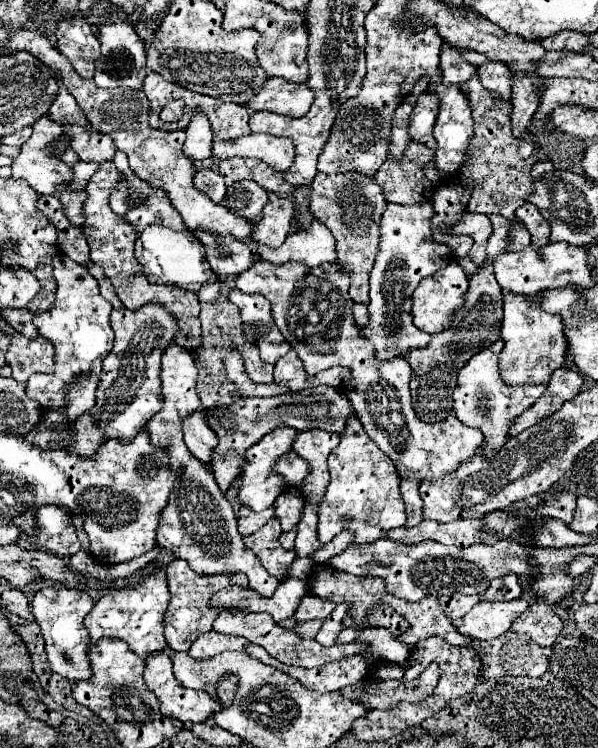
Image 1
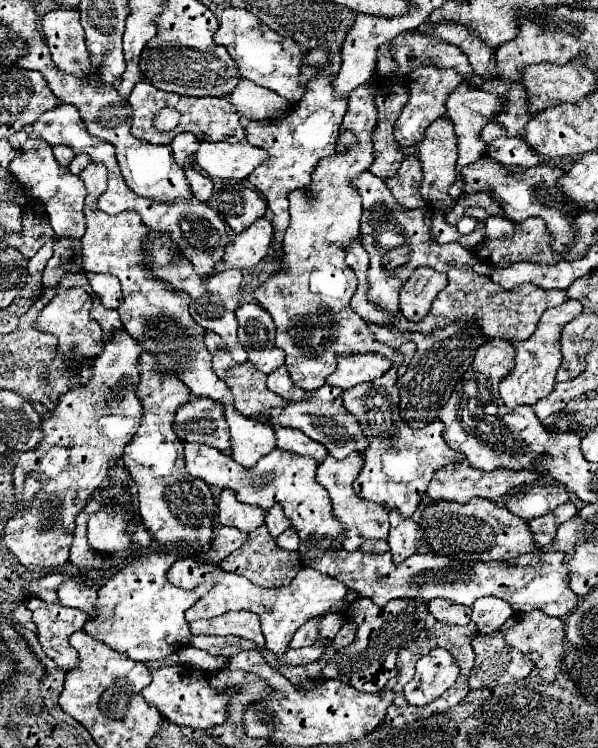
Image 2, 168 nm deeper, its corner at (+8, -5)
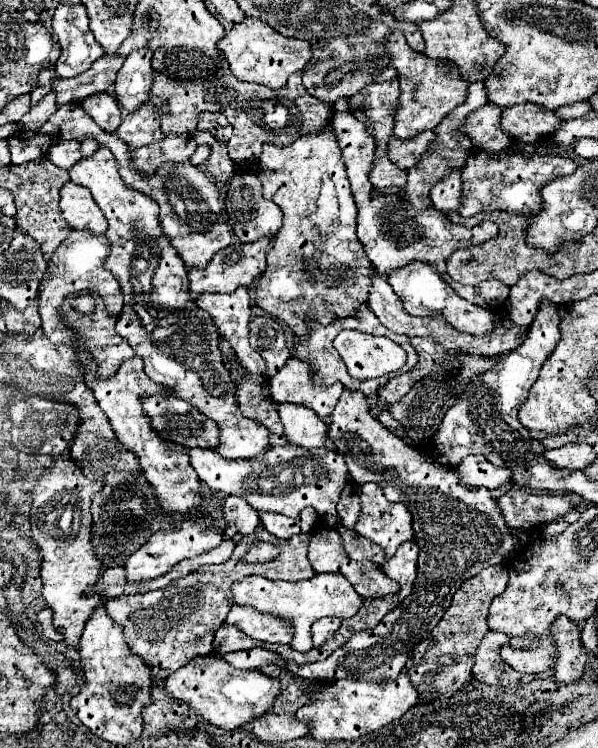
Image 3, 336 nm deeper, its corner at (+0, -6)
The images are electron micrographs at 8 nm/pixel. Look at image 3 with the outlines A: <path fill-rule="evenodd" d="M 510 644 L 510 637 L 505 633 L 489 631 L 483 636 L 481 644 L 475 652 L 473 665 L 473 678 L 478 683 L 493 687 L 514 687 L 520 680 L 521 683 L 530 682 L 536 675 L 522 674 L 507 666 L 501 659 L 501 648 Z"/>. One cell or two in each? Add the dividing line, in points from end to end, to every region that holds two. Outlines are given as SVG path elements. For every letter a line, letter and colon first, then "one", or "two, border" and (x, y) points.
A: one

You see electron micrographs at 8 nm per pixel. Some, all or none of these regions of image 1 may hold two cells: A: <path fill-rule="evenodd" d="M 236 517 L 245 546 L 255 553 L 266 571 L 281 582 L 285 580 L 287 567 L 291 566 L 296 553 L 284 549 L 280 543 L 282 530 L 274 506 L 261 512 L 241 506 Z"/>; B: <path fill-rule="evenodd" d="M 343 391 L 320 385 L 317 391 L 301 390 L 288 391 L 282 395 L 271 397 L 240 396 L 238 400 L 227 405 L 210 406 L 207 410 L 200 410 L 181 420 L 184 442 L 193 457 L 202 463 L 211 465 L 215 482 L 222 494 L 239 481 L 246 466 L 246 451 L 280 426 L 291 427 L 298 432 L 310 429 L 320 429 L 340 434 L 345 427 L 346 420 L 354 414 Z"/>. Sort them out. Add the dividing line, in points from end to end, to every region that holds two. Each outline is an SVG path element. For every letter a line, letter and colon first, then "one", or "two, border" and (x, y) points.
A: two, border (274, 517), (269, 518), (256, 531), (251, 532), (244, 538)
B: two, border (206, 410), (206, 421), (218, 438), (217, 444), (210, 454), (210, 463)

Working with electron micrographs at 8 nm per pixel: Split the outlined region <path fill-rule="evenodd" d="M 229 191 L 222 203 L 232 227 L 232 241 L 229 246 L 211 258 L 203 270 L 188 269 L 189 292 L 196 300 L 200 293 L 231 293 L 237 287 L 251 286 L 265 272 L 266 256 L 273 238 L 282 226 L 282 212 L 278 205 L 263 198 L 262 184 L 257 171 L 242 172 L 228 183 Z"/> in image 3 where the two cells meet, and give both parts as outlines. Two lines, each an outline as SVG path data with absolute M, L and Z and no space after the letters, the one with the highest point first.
M257 171L242 172L242 175L235 177L228 183L229 191L222 203L223 210L228 216L228 225L232 227L234 236L237 236L243 243L249 243L260 239L260 236L270 236L274 238L278 229L282 226L282 212L278 205L268 199L263 198L262 184Z
M232 236L230 245L217 252L203 270L188 269L191 297L196 300L200 293L231 293L237 287L251 286L265 272L266 256L272 243L273 238L270 236L260 236L260 239L249 243L243 243L237 236Z

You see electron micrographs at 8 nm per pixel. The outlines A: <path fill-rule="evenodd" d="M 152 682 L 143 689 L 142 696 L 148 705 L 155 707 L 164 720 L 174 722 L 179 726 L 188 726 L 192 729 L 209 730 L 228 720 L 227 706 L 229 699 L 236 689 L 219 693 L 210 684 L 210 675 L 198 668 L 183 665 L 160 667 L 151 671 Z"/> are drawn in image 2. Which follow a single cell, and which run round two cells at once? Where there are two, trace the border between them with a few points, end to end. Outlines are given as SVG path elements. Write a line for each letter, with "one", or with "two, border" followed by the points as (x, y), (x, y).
A: one

